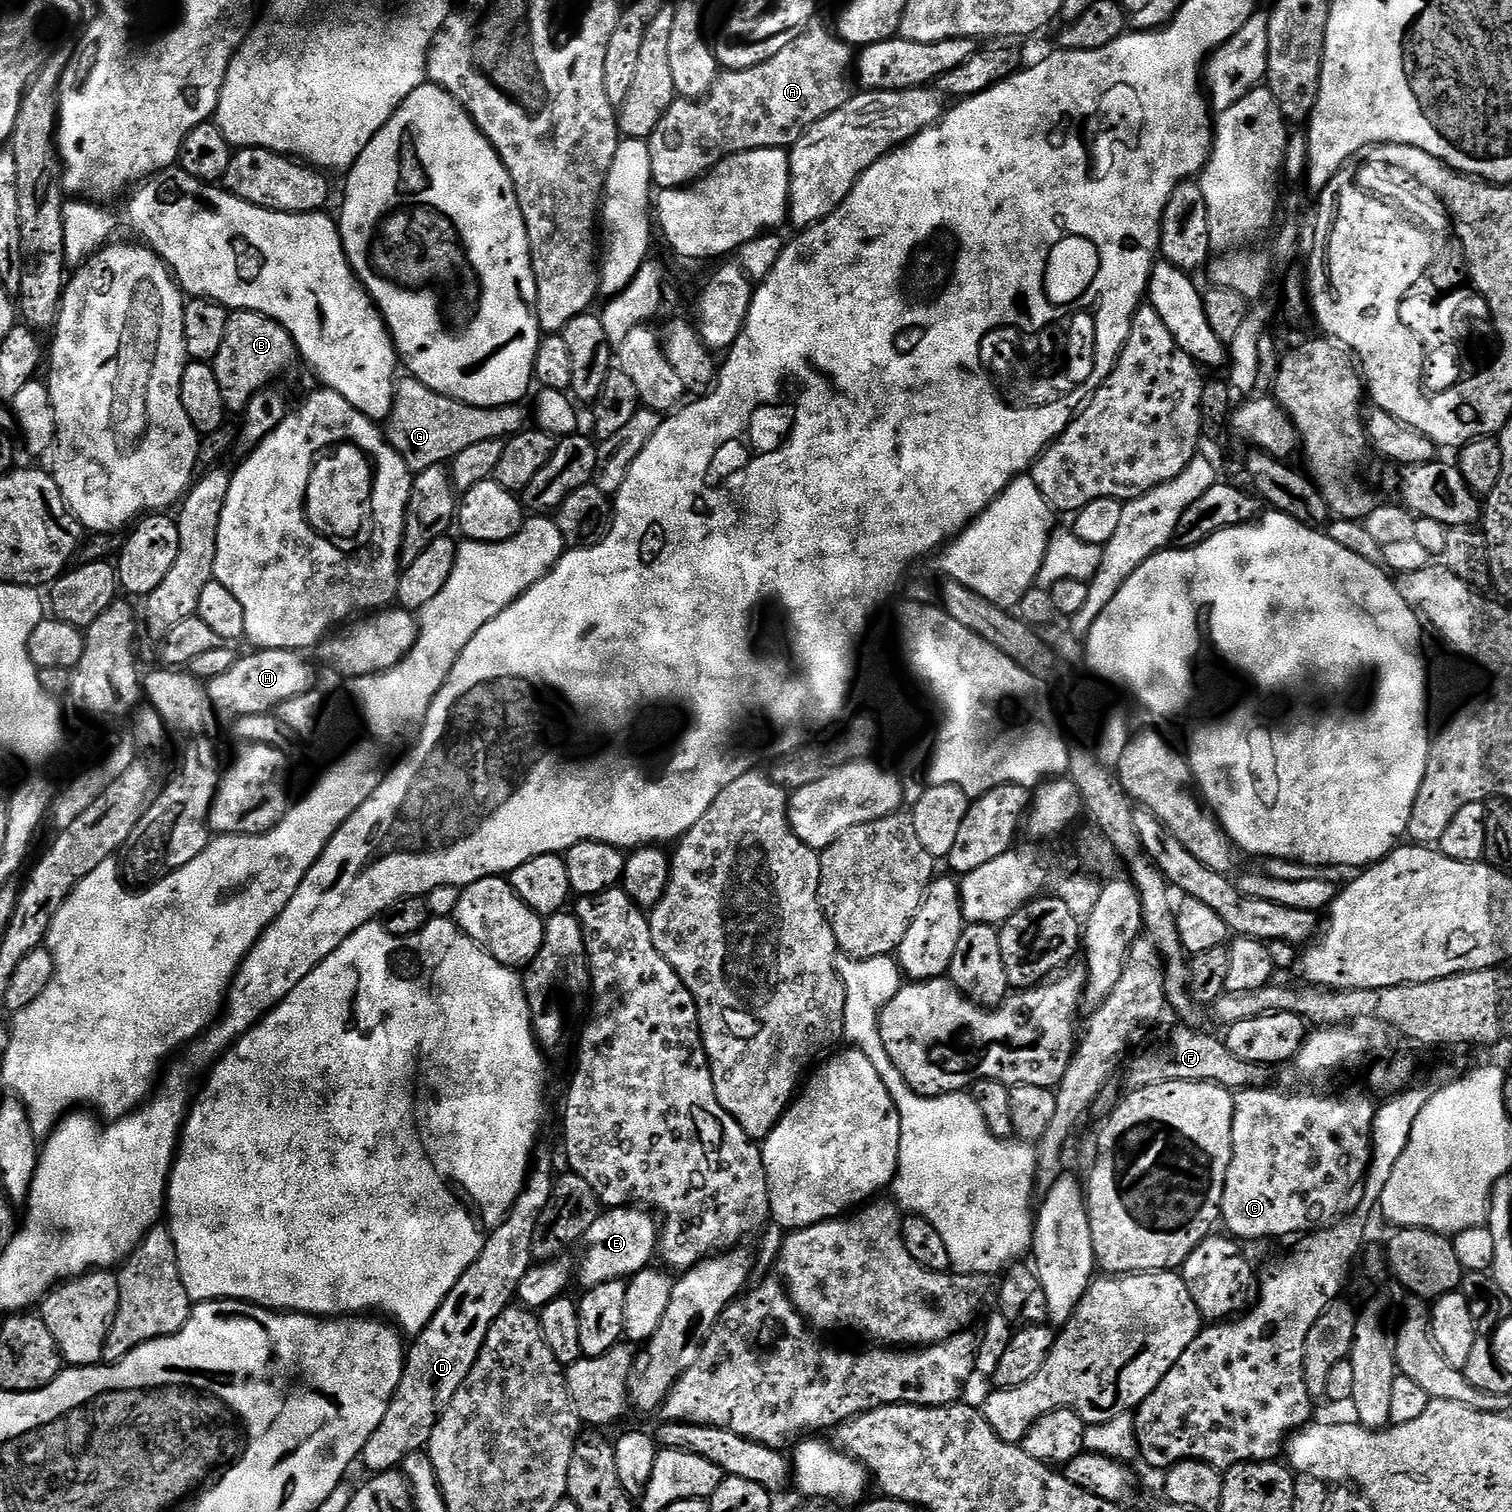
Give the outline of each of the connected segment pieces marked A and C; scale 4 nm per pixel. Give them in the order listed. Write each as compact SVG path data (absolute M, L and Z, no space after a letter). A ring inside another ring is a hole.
M806 30L799 34L804 37L804 40L800 38L800 44L790 42L760 65L750 66L749 69L721 71L704 99L677 98L672 103L662 122L658 122L654 134L647 139L652 182L657 189L682 188L695 184L726 157L739 152L763 148L791 149L798 138L802 138L802 134L810 131L822 118L834 114L834 110L850 99L846 78L849 70L844 66L844 60L820 60L820 36L809 36Z
M1261 1086L1235 1093L1232 1157L1220 1215L1223 1227L1228 1227L1225 1229L1237 1241L1307 1234L1333 1223L1345 1211L1348 1195L1361 1187L1371 1163L1372 1123L1378 1104L1364 1092L1348 1092L1345 1096L1287 1096L1275 1092L1272 1086Z

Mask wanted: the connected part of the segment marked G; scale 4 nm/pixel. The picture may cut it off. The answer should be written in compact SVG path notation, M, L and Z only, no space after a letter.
M405 375L396 382L396 397L392 400L392 413L386 421L386 435L392 449L406 462L409 472L415 474L430 466L447 465L455 456L462 454L462 450L478 442L505 441L509 436L525 431L530 416L522 409L520 404L479 408L438 394L413 376Z

